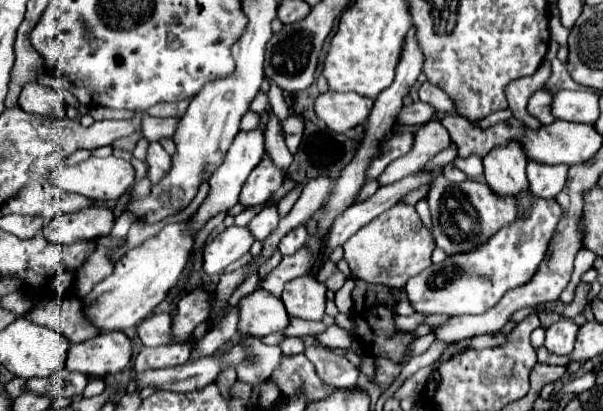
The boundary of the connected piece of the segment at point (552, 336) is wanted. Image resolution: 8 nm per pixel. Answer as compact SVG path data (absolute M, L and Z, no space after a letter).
M560 319L546 329L546 349L554 355L570 355L574 349L578 325L570 319Z

